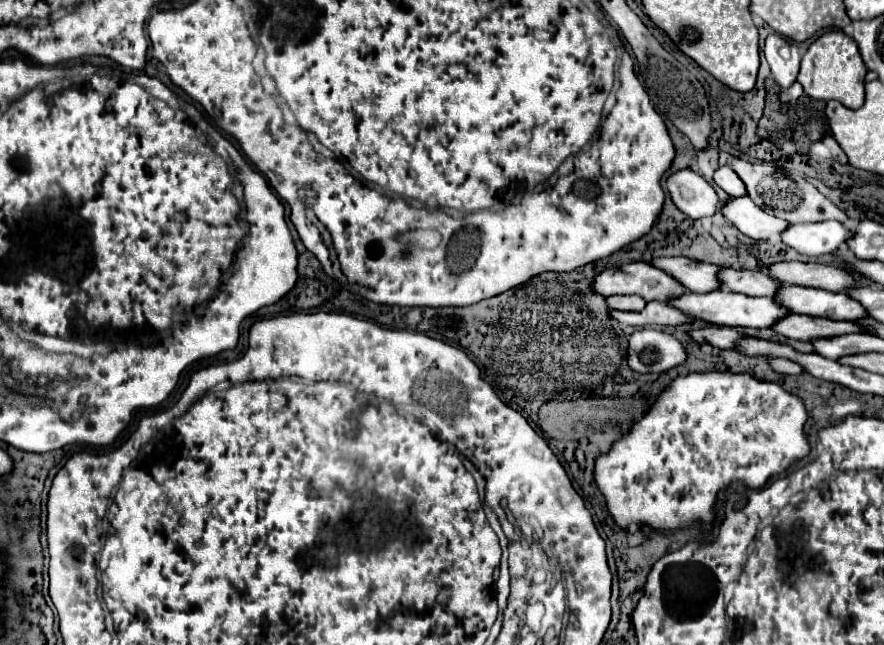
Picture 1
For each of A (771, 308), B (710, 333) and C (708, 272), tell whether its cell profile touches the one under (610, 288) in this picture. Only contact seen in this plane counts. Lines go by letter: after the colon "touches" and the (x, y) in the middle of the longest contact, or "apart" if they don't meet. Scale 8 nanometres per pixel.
A: touches (676, 296)
B: apart
C: touches (668, 273)

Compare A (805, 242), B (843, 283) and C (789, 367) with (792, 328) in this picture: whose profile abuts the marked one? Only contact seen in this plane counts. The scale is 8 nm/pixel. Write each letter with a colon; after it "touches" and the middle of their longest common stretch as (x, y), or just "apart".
A: apart
B: apart
C: apart

